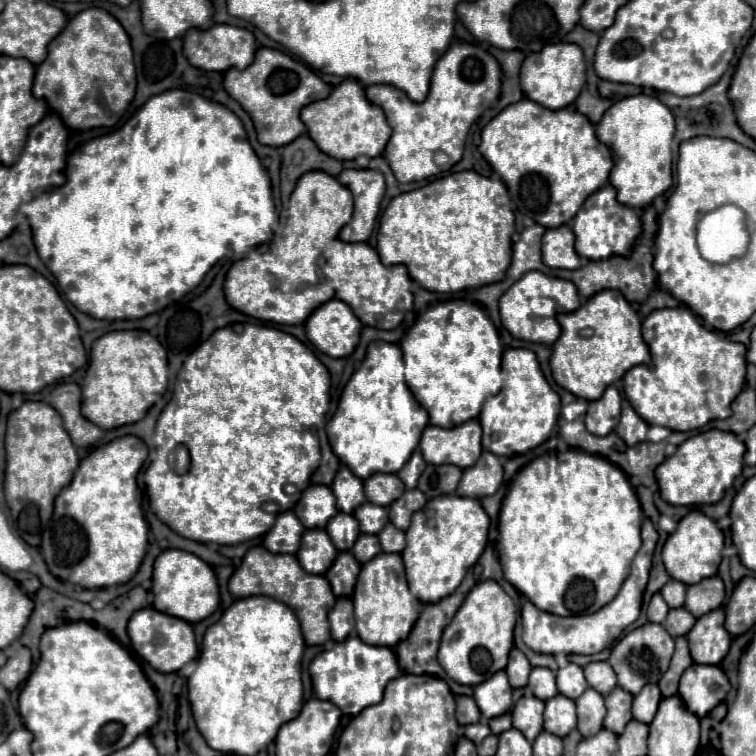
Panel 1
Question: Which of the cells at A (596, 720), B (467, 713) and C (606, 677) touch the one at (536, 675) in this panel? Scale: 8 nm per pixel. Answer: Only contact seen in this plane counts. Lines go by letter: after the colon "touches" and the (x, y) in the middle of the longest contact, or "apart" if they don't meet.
A: apart
B: apart
C: apart

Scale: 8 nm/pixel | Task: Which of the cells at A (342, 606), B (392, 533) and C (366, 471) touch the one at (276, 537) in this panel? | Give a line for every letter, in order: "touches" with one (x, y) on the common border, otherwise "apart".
A: apart
B: apart
C: apart

